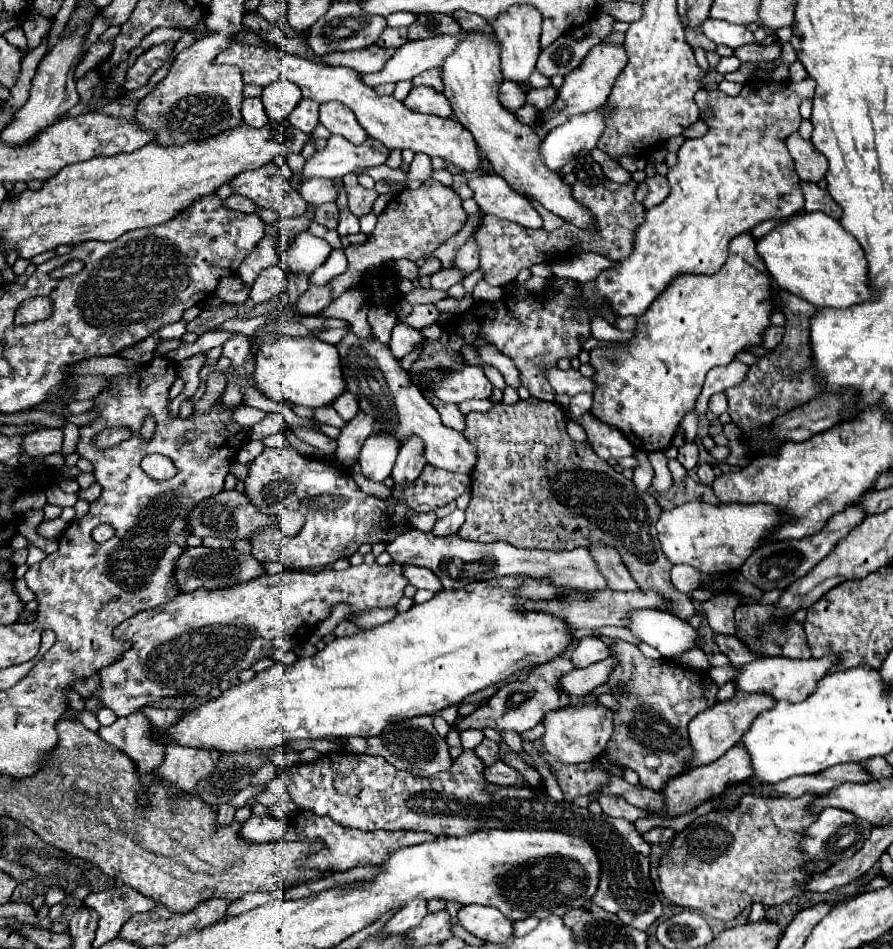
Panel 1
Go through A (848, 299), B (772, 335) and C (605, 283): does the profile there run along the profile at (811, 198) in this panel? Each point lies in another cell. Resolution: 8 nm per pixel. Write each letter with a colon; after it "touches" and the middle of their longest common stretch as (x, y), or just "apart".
A: touches (821, 211)
B: apart
C: touches (802, 195)

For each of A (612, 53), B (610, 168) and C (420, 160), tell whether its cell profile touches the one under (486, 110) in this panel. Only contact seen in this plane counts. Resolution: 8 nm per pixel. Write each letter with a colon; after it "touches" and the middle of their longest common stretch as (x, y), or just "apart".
A: touches (536, 134)
B: apart
C: apart

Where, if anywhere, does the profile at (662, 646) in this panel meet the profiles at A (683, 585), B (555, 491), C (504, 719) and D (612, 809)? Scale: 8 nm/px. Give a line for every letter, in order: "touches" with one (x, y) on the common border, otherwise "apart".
A: apart
B: touches (673, 614)
C: apart
D: apart

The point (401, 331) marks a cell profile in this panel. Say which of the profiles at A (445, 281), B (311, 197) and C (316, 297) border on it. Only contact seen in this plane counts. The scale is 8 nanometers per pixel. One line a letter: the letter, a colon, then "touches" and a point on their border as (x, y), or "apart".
A: apart
B: apart
C: apart

